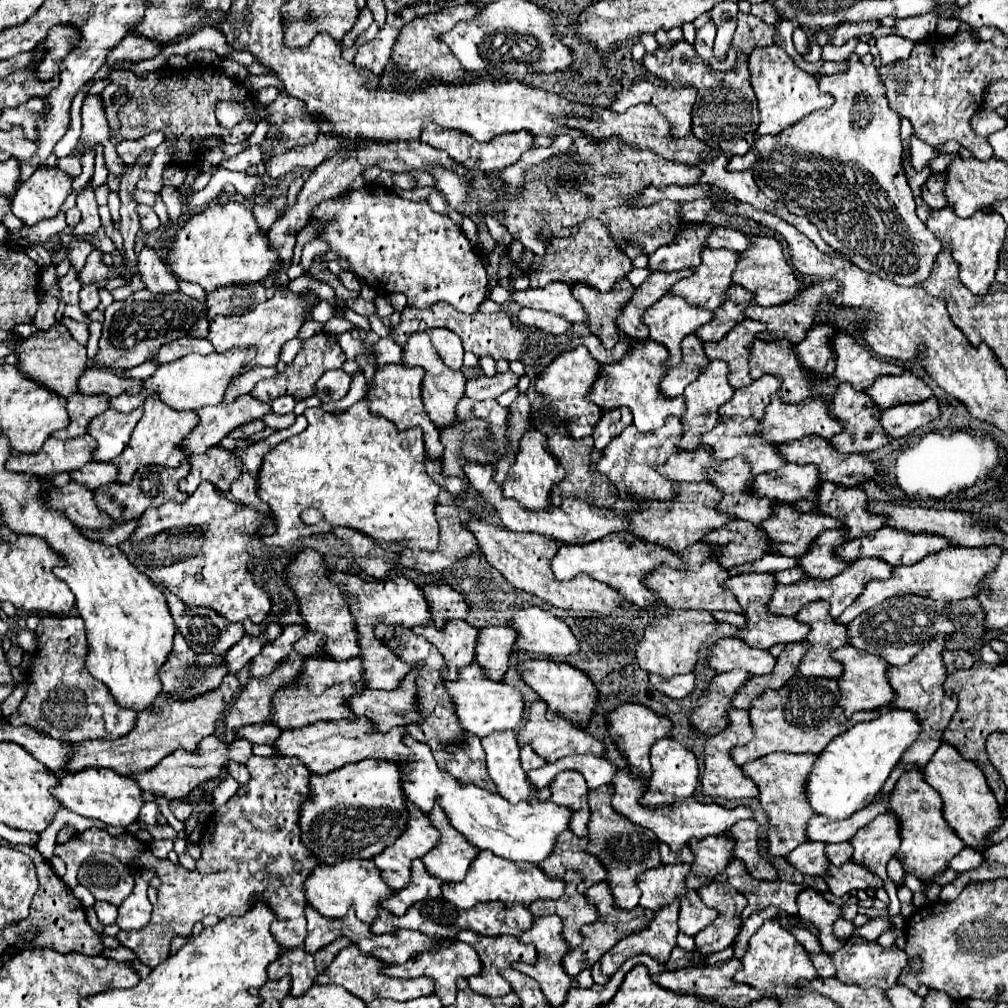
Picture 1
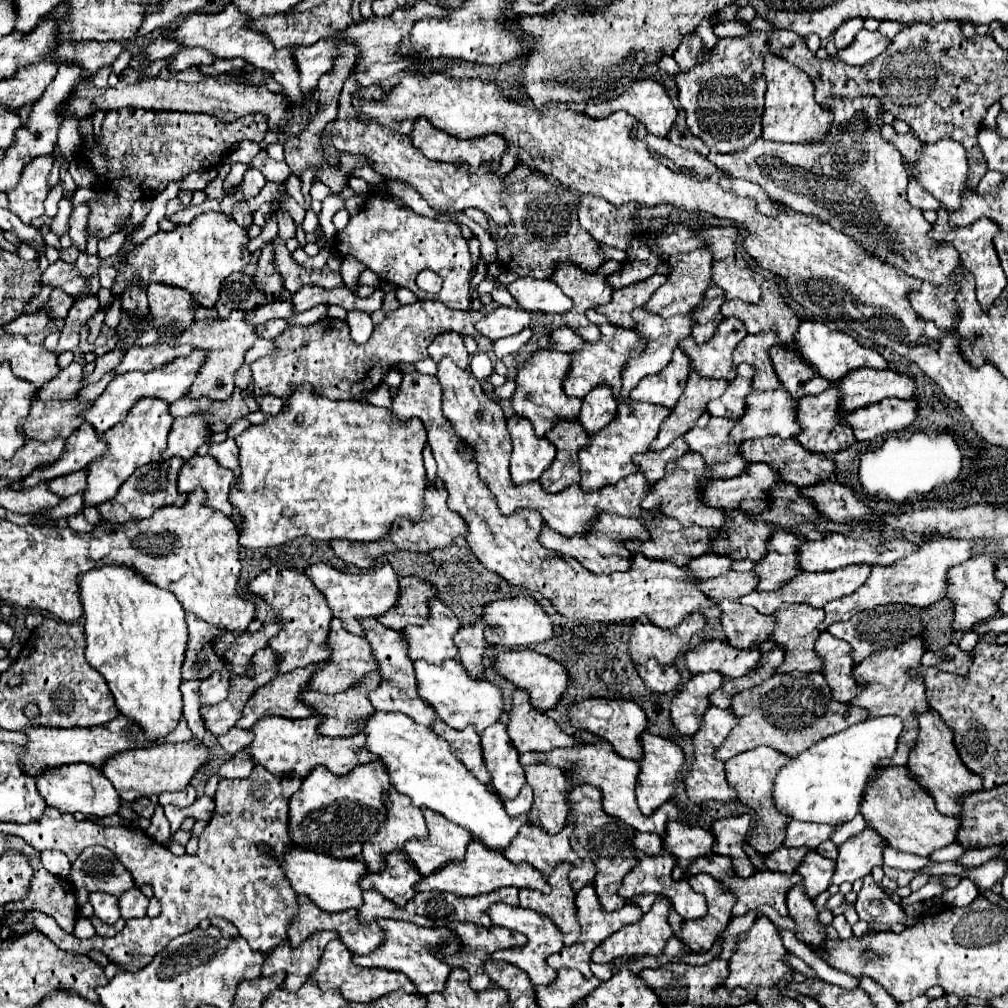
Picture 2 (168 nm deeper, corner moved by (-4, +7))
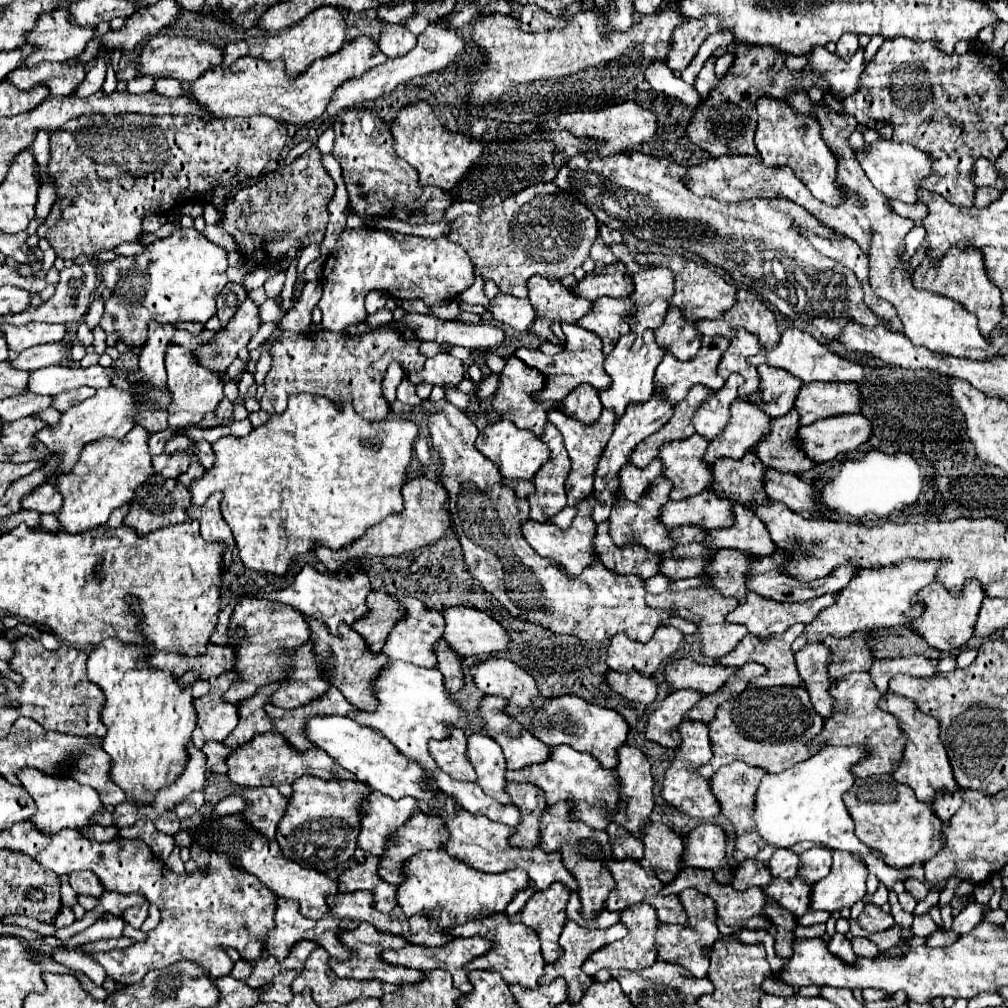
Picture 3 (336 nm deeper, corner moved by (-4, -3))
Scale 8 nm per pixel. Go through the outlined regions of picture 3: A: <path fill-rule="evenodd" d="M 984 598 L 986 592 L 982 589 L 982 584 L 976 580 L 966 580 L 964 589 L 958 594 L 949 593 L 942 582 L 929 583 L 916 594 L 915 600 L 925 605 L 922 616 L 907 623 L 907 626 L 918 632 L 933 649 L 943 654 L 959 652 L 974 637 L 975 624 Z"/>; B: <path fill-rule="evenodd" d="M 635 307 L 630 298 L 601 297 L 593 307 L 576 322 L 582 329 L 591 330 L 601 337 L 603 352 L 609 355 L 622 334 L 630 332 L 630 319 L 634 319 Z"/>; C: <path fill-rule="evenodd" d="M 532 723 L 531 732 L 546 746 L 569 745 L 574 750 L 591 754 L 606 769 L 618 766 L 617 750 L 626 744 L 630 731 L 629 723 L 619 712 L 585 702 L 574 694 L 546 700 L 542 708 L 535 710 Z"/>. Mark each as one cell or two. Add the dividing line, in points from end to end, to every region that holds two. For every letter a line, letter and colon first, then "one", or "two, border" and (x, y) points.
A: one
B: one
C: one

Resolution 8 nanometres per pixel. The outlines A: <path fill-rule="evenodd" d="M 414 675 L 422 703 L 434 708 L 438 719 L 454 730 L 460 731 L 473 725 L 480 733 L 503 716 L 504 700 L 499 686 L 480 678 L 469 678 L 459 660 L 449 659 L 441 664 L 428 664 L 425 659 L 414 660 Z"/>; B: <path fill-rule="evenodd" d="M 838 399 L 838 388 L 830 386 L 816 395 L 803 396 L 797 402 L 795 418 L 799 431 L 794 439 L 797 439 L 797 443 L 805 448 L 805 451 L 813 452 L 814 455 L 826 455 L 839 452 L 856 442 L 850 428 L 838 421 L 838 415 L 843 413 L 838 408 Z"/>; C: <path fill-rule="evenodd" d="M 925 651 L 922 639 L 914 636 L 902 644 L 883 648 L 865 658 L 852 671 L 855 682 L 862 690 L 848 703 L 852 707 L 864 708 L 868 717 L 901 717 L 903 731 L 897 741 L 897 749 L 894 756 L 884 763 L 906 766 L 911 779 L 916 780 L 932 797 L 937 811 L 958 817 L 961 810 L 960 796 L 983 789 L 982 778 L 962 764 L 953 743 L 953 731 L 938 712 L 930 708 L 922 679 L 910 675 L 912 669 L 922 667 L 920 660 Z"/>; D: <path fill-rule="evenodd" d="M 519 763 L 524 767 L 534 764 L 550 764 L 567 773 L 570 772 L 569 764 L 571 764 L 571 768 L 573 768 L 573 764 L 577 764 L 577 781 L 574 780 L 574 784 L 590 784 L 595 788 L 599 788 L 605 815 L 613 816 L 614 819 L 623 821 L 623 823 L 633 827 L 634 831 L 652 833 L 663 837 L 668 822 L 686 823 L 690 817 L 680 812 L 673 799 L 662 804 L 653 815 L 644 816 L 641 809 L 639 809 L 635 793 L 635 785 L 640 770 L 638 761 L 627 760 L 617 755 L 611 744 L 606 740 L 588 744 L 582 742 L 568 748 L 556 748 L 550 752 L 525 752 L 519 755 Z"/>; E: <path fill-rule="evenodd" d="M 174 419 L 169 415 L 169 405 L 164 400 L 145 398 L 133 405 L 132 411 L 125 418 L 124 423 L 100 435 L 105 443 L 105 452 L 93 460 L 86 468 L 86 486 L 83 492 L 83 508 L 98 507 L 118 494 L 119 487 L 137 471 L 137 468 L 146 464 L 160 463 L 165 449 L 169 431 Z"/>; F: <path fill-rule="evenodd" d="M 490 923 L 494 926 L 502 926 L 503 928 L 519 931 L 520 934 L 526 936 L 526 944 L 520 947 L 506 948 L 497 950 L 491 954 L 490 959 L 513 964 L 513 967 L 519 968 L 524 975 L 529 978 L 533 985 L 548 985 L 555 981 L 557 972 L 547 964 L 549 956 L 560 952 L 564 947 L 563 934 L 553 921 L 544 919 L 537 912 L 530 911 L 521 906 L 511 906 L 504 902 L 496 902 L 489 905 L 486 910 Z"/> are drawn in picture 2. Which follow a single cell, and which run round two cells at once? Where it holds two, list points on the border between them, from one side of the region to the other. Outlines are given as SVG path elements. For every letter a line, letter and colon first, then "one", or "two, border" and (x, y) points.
A: one
B: one
C: two, border (931, 711), (920, 711), (915, 715), (918, 731), (914, 743), (908, 751), (906, 765)
D: one
E: one
F: one

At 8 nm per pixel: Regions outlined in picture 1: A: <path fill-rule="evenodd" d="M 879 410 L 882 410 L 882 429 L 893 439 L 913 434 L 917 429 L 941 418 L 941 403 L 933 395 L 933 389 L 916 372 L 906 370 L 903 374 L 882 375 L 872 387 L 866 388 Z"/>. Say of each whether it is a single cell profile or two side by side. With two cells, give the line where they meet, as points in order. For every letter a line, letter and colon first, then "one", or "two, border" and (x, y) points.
A: two, border (933, 398), (930, 397), (918, 402), (890, 406), (882, 410)

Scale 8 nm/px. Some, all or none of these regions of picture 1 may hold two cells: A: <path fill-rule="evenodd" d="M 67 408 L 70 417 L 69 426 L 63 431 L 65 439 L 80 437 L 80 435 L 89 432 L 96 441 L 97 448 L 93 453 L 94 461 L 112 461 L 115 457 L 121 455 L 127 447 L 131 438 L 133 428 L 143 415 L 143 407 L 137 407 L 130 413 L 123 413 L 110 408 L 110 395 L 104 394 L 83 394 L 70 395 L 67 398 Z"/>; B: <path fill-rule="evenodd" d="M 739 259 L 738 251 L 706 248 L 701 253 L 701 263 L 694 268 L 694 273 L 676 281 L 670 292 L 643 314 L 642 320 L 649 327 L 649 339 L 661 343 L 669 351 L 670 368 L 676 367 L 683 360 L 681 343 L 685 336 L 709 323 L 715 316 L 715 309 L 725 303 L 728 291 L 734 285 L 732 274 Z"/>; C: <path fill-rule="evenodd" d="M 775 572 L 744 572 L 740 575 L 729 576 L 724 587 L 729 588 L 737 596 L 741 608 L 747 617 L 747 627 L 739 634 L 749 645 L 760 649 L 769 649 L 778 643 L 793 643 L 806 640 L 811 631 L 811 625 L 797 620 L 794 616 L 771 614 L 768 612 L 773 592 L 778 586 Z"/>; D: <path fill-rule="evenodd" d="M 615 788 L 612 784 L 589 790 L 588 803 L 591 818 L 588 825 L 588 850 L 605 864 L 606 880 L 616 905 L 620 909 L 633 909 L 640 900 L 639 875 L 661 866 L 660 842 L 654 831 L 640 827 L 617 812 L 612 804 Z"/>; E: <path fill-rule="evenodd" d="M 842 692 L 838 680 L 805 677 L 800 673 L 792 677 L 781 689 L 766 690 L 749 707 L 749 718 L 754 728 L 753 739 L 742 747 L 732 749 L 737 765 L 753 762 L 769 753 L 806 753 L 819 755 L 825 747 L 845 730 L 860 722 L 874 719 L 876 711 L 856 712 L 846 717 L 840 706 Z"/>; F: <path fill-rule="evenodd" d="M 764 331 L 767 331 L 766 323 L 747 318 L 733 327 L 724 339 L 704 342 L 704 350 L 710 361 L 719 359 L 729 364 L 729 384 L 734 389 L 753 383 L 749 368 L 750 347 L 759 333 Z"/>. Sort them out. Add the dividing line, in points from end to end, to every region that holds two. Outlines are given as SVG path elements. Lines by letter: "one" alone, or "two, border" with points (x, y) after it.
A: two, border (109, 408), (102, 411), (88, 425), (88, 431)
B: two, border (669, 292), (680, 294), (690, 303), (703, 306), (713, 312)
C: one
D: one
E: one
F: one

